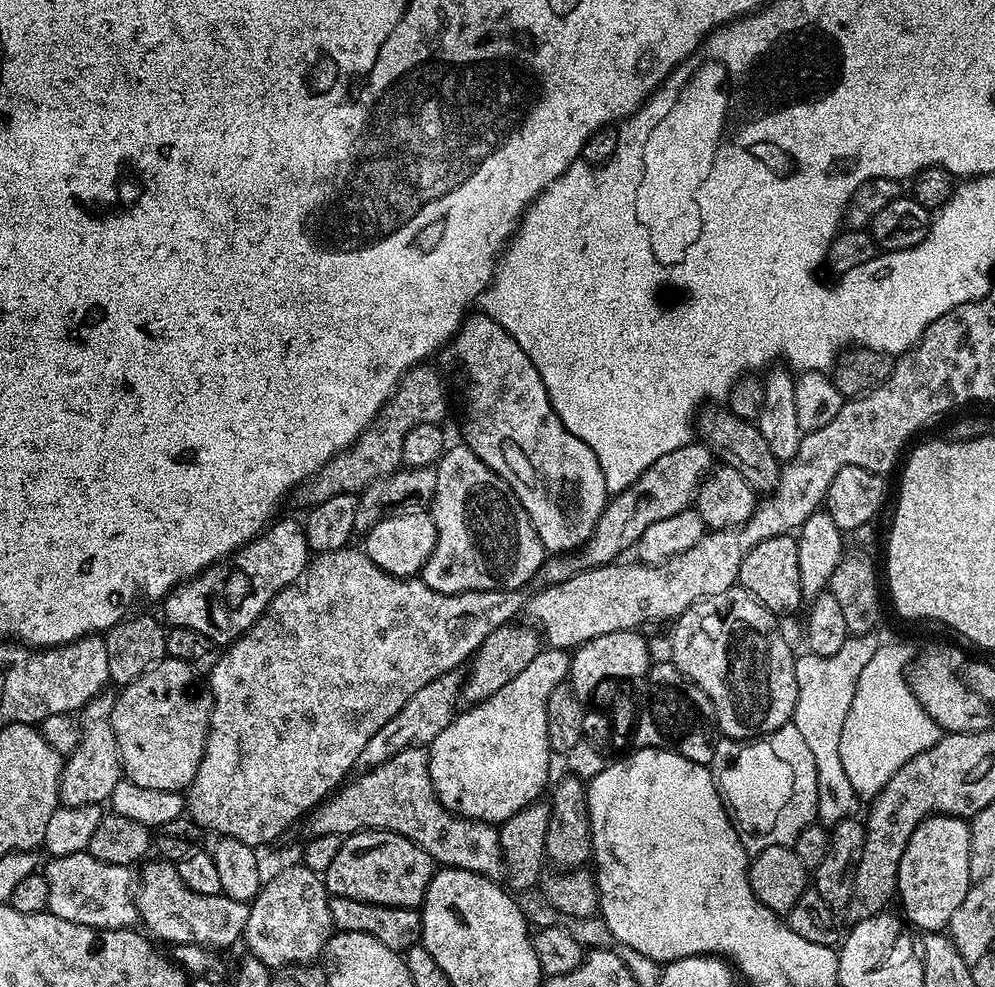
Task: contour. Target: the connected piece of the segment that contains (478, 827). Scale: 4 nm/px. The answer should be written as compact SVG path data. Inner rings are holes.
M423 747L402 750L391 756L386 762L382 762L377 768L369 768L361 773L361 776L353 775L327 799L312 809L306 820L312 836L338 835L345 837L351 833L365 830L396 832L417 844L422 850L426 850L426 854L430 854L430 858L437 865L470 870L474 874L489 878L499 877L505 871L497 829L491 824L485 824L482 820L467 820L466 817L453 812L452 809L440 805L430 778L428 753Z

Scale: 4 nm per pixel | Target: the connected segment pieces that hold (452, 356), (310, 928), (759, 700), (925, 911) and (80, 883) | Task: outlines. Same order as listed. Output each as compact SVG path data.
M469 314L460 325L459 332L448 341L442 357L450 367L456 368L456 376L464 383L464 436L463 443L490 470L494 470L514 490L522 502L545 553L568 554L587 544L602 510L608 505L610 493L606 478L602 478L602 466L594 458L594 450L574 438L570 430L558 418L548 397L542 374L534 370L534 362L526 358L522 346L483 314Z
M295 862L281 870L277 876L263 881L260 891L251 901L246 918L246 926L242 937L243 943L248 943L247 951L256 956L271 970L283 970L289 966L308 966L312 960L321 955L328 937L334 929L330 918L330 893L324 886L321 873L305 868L300 862Z
M739 586L730 590L722 590L722 594L714 594L713 596L704 596L701 600L696 600L694 606L686 609L681 616L677 616L674 621L676 629L672 632L672 656L671 663L676 665L685 678L694 681L699 688L704 691L710 698L712 709L716 715L717 729L727 739L730 740L750 740L768 735L769 732L775 732L786 723L789 723L792 718L792 711L796 705L796 656L792 648L788 645L786 637L780 633L780 624L777 617L766 606L762 606L757 600L750 595L745 588Z
M933 814L916 827L914 834L910 834L910 842L906 842L896 879L898 904L900 900L904 907L903 919L913 929L921 928L921 933L947 929L950 918L954 918L954 910L962 906L962 898L966 898L974 883L970 878L968 825L967 819L958 816Z
M87 850L78 854L54 856L42 868L50 885L48 911L66 922L78 922L94 929L132 928L138 920L134 872L129 866L118 866L94 858Z

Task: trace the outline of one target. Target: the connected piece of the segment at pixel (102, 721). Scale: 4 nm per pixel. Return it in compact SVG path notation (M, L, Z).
M105 690L84 705L78 713L80 742L64 761L60 775L60 802L63 807L103 805L114 794L114 786L122 779L120 751L112 729L112 711L116 696Z

